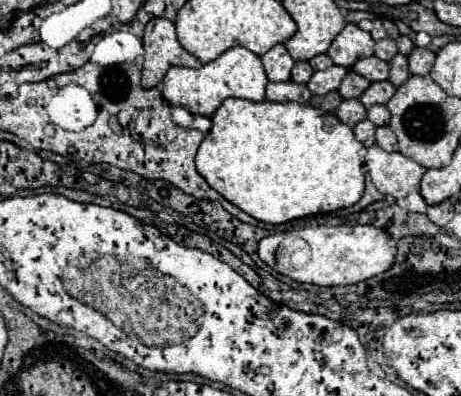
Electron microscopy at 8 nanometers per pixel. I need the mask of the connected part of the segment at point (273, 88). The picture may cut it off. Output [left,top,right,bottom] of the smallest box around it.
[266,81,312,103]

